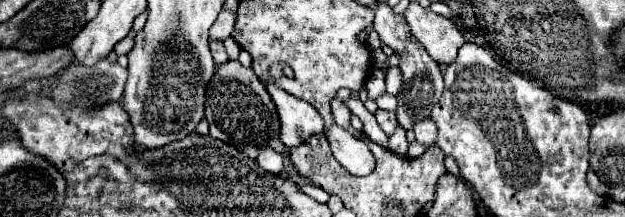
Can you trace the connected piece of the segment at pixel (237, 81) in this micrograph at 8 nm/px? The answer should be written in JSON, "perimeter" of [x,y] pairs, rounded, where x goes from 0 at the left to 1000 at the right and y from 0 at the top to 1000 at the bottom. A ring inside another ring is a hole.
{"perimeter":[[[366,281],[347,309],[328,438],[328,539],[334,558],[334,622],[341,641],[373,668],[402,733],[414,714],[418,677],[440,687],[446,705],[459,696],[453,650],[446,650],[446,530],[440,521],[434,438],[405,318],[389,309],[382,281]]]}

